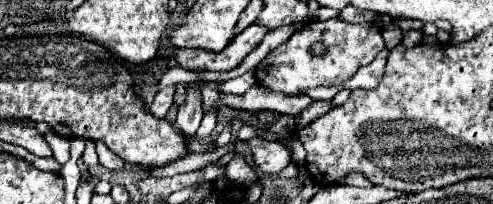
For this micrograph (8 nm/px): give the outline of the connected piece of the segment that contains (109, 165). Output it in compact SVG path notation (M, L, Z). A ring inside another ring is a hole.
M96 143L96 153L98 153L98 161L106 167L106 169L122 169L124 161L112 153L104 143Z

